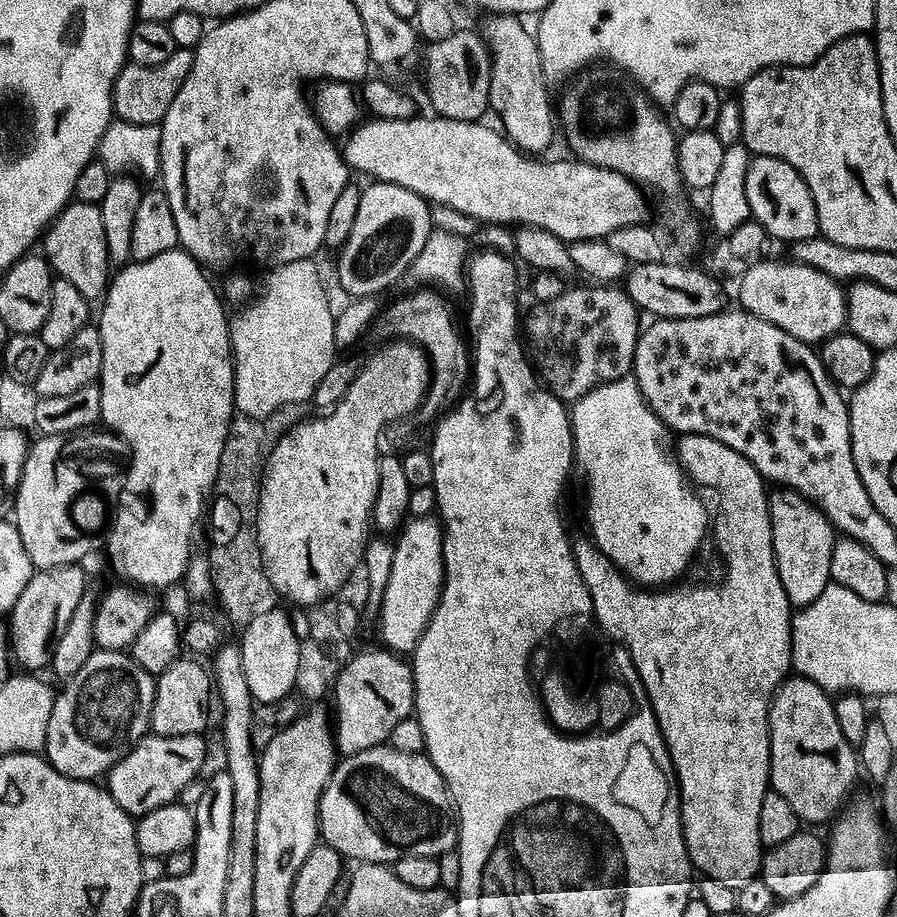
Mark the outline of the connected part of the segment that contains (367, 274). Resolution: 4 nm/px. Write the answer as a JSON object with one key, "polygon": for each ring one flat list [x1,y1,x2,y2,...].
{"polygon":[[379,182,369,183,369,188,366,187,361,191,360,201,358,202,358,214,354,217,354,226,350,229,350,236,346,238,346,242,343,246,338,249,338,255,340,256,336,260,336,276,340,279,340,284,349,293,349,297,355,298,357,296,376,296,380,294,383,288,388,288,396,279,403,277,407,273,410,262,414,262,414,258,418,258,418,250,422,250,422,246,426,246,426,238,430,233,432,233,434,227,434,221,432,221,432,216,428,213,428,208,430,209,429,201,423,200,418,194,414,194,410,190,406,190,402,186,397,184,382,184]]}

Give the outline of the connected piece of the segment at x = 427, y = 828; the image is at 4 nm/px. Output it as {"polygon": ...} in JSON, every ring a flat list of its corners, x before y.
{"polygon":[[381,746,343,757,322,790,318,818,320,840,339,852,341,857,360,864,392,866,398,858,407,856,439,857,444,852,453,851,458,844,456,813,448,786,424,752,402,754,402,750]]}

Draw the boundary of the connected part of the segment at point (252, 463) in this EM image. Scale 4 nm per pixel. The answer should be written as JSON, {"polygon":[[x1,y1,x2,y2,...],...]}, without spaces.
{"polygon":[[280,408,264,417,262,423,238,416,233,419,231,427,228,428,222,458,219,459,217,489,226,492,230,502,233,502,234,506,241,511,241,526,256,526,257,510,260,504,260,480,267,467,266,456,288,432,289,425,286,422,288,414,290,414,288,408]]}

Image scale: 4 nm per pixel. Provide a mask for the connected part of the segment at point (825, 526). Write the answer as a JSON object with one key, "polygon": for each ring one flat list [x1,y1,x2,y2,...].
{"polygon":[[777,487,769,491,768,509,778,578,782,578,782,590,786,590,786,598,793,609,799,610,814,602,814,598,818,598,818,594,822,594,831,581,830,554,836,545,838,533,822,510,789,488]]}

